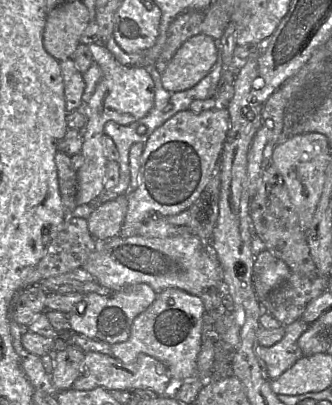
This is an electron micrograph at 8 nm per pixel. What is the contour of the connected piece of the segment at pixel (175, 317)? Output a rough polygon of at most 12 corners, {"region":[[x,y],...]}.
{"region":[[157,294],[111,355],[157,359],[174,383],[197,374],[202,300]]}

